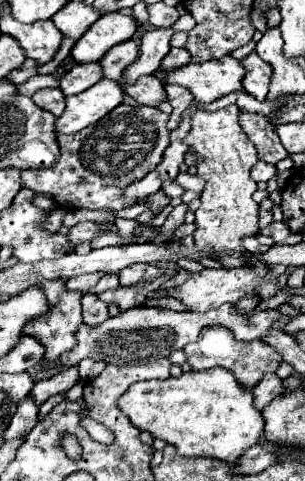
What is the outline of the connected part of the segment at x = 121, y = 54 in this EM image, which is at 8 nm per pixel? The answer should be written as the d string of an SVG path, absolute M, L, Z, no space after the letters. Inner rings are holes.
M127 40L127 42L121 42L121 44L113 46L101 58L101 66L103 66L105 76L111 78L111 80L119 80L125 66L131 64L133 60L137 60L137 56L139 56L139 48L137 48L135 40Z

